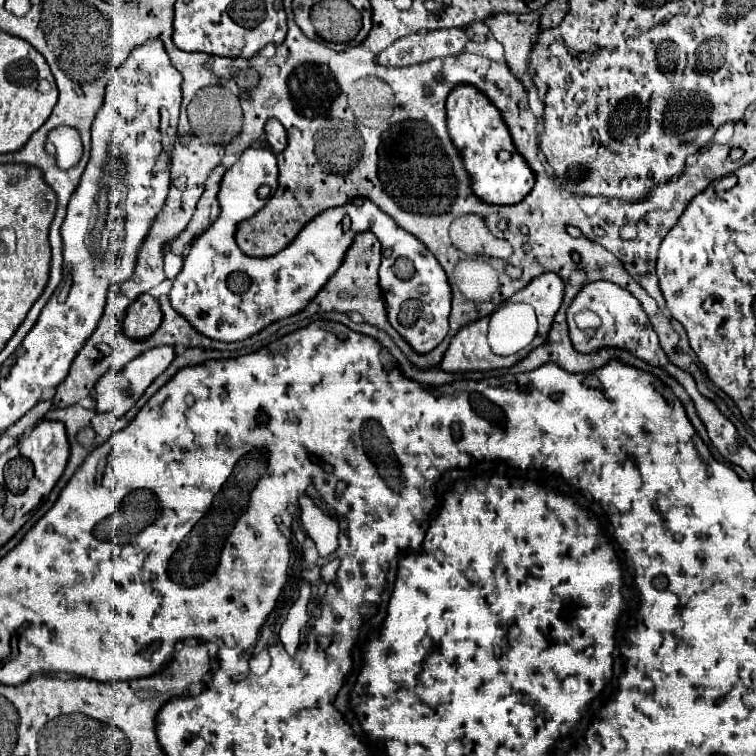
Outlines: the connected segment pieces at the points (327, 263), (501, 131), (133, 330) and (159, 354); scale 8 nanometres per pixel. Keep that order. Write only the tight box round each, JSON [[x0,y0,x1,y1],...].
[[169,119,451,353],[447,85,537,205],[123,293,163,341],[95,347,175,417]]

